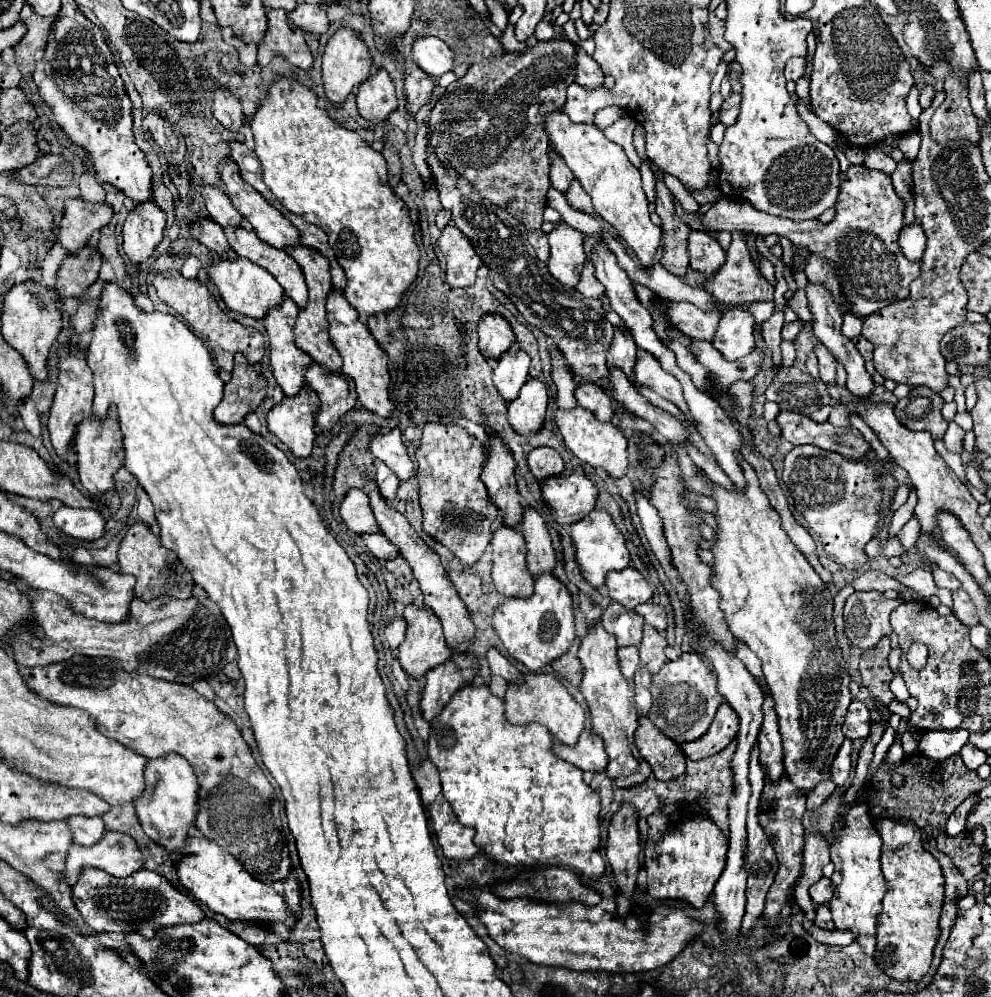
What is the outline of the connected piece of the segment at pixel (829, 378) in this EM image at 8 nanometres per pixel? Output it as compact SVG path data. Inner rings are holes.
M818 343L814 351L816 351L816 357L818 357L818 365L820 365L820 379L824 383L834 383L836 359L830 355L830 351L822 343Z

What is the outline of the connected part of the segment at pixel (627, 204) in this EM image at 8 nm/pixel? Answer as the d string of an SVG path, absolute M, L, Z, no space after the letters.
M558 111L546 117L546 133L550 135L550 147L564 157L574 177L582 183L582 189L592 197L594 209L618 231L622 243L632 249L642 267L648 269L660 247L662 229L650 221L648 197L642 189L640 171L628 161L624 149L608 141L596 125L572 123Z

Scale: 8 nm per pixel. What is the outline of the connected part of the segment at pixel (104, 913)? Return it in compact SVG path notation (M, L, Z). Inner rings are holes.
M84 867L80 879L74 885L74 905L94 931L116 931L132 933L140 931L146 937L152 937L158 927L178 925L178 923L196 923L204 919L202 909L186 897L184 891L170 885L156 871L140 869L130 877L116 879L106 871Z

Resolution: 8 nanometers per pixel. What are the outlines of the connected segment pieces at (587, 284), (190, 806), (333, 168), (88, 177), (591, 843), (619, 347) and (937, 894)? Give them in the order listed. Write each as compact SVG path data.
M587 263L581 273L580 283L576 285L576 289L584 295L584 297L594 297L600 299L600 295L604 295L604 285L594 277L592 273L592 265Z
M172 753L160 759L148 759L144 767L144 779L146 779L146 791L134 801L136 815L142 823L142 829L152 841L160 843L168 851L172 853L180 851L190 825L194 825L194 815L198 807L196 775L192 767L186 763L186 759L180 759L180 755Z
M276 77L266 99L258 105L258 111L250 119L256 143L254 153L262 163L264 183L276 195L276 199L288 211L304 215L306 221L316 223L328 233L330 247L334 249L336 259L348 279L344 297L352 307L356 307L360 319L364 321L370 315L396 309L402 293L418 275L420 251L414 241L414 225L410 221L408 207L388 185L386 161L382 153L366 145L356 131L350 131L334 121L316 103L316 93L306 85L290 77Z
M84 173L80 179L82 179L82 183L80 183L80 197L84 201L90 201L90 203L100 203L102 197L106 195L106 191L98 183L98 179L92 173Z
M466 685L458 693L454 693L452 701L444 707L442 715L430 725L428 757L440 771L442 793L444 793L446 801L452 805L452 809L454 809L456 817L460 819L460 823L464 823L466 827L472 827L476 831L474 843L484 851L486 857L490 857L498 865L570 867L570 869L578 869L584 877L588 877L588 881L598 881L602 877L606 865L604 865L604 859L600 855L600 795L596 791L592 791L584 783L582 771L578 767L558 759L552 753L552 735L550 735L550 731L546 727L536 725L536 723L524 723L524 725L508 723L508 719L504 715L504 701L500 697L494 697L486 685L482 685L482 687Z
M614 327L616 335L612 339L612 347L608 347L608 367L622 369L632 379L632 367L636 363L636 343L628 327Z
M880 819L876 821L876 829L882 835L882 873L888 885L888 891L882 899L882 913L878 915L878 927L876 927L876 953L874 961L880 971L884 971L888 977L896 981L920 981L930 965L932 965L932 953L940 937L940 913L944 905L944 875L934 859L932 853L928 853L922 847L922 831L918 825L910 819Z

